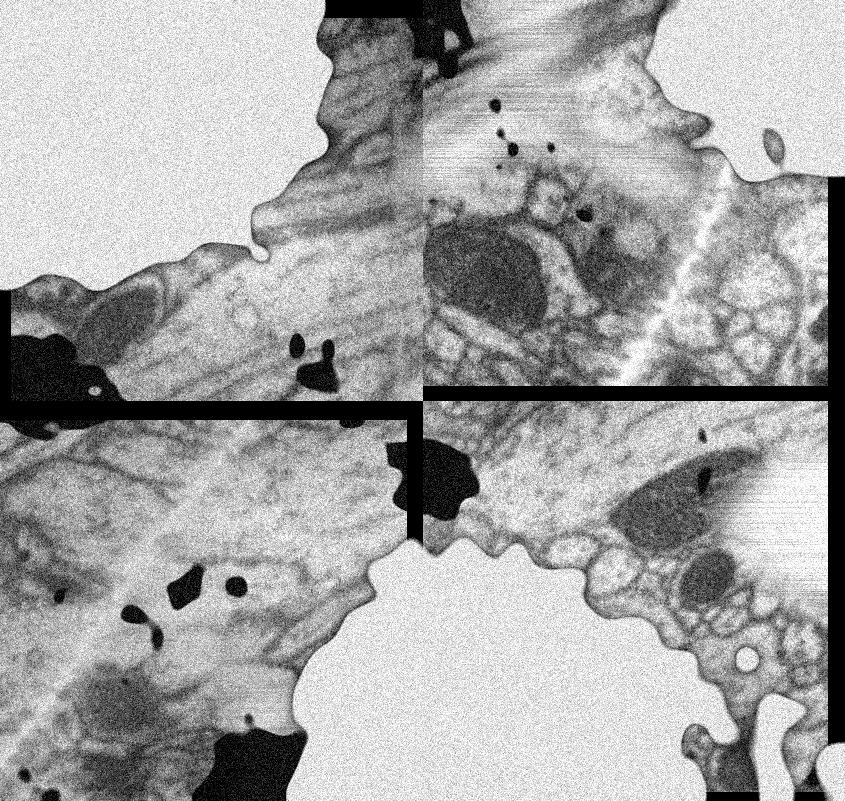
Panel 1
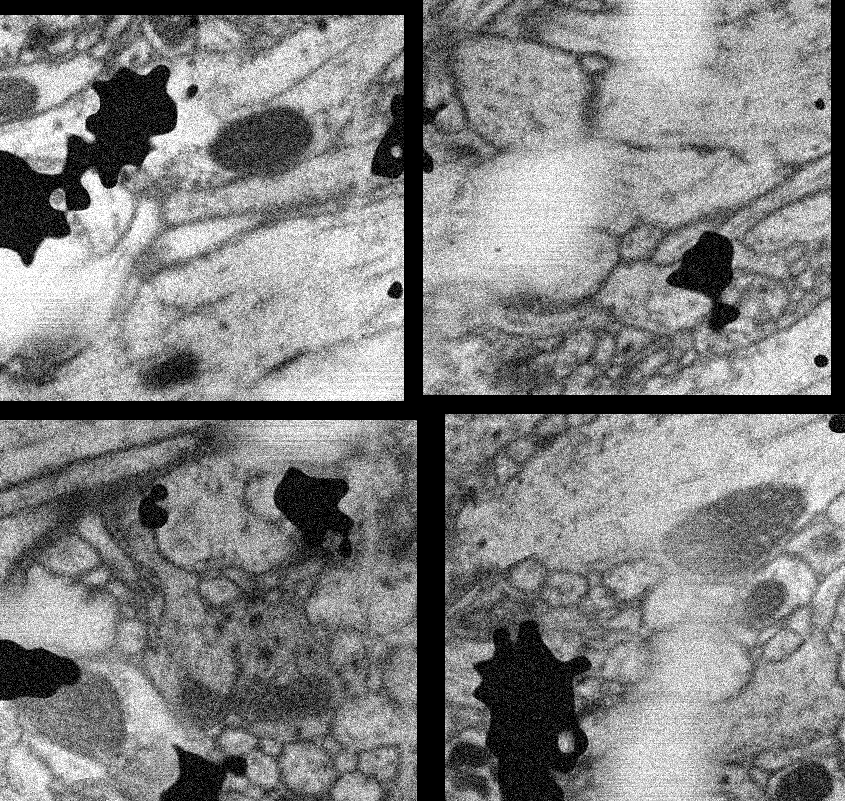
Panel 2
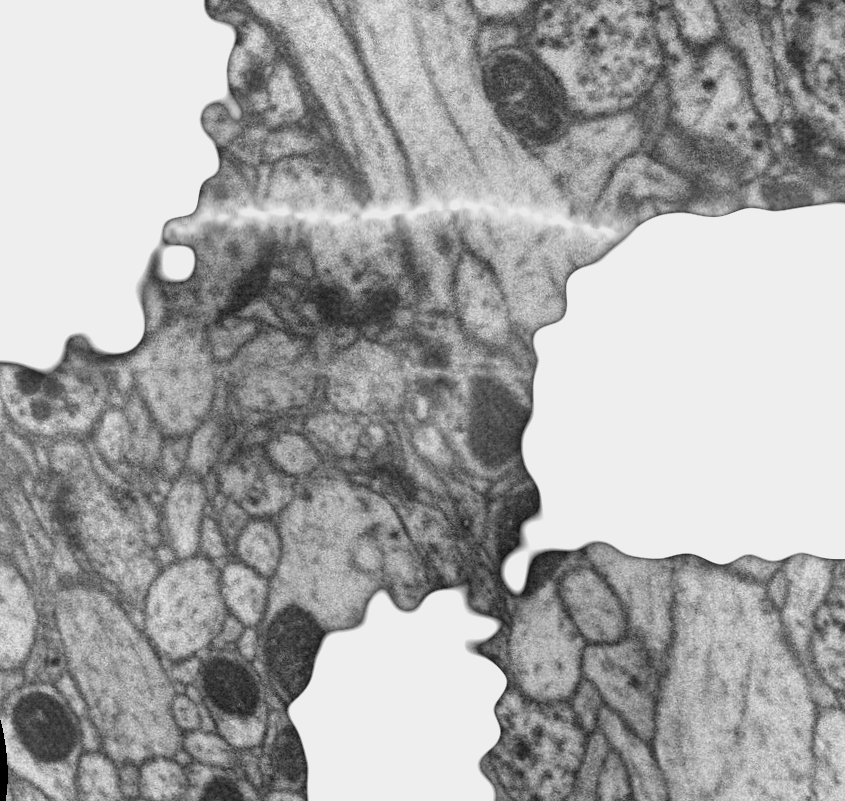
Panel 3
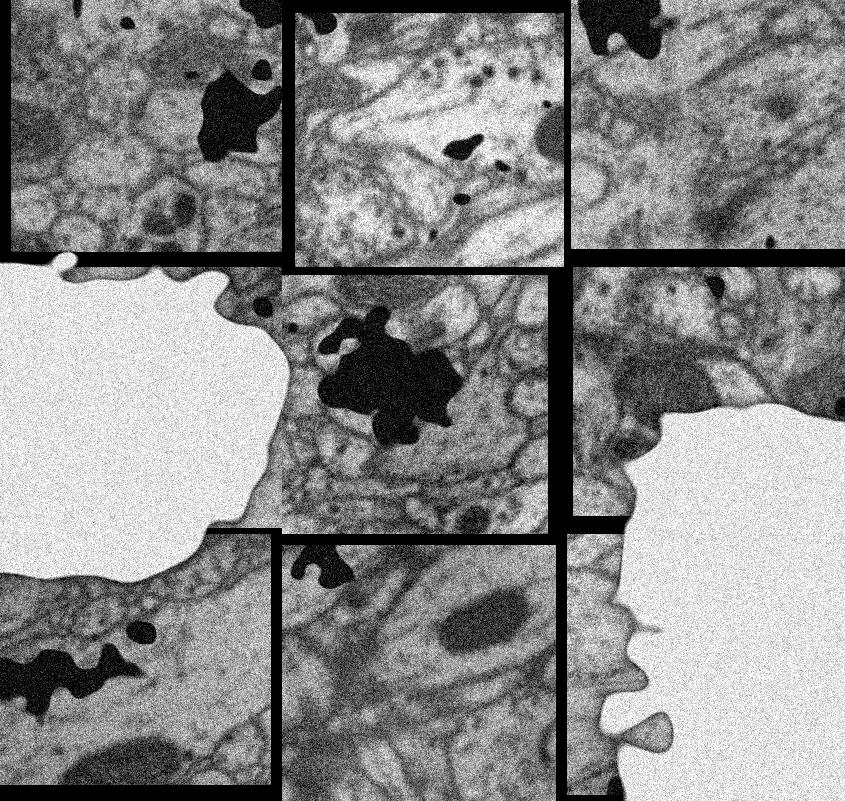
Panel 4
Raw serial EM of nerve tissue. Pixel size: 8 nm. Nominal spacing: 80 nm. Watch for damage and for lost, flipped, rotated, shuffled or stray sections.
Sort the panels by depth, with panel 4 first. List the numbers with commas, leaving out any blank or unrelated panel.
4, 2, 1, 3

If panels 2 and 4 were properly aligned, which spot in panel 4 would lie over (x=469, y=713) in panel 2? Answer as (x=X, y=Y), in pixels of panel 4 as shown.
(x=159, y=157)

